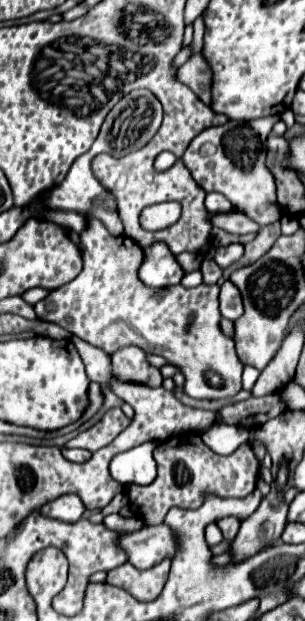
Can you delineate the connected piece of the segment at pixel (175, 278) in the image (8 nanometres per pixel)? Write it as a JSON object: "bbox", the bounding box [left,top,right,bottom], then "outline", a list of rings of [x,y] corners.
{"bbox":[138,242,184,288],"outline":[[[156,242],[144,248],[144,260],[138,276],[148,288],[168,288],[180,284],[184,270],[176,262],[170,248],[164,242]]]}

